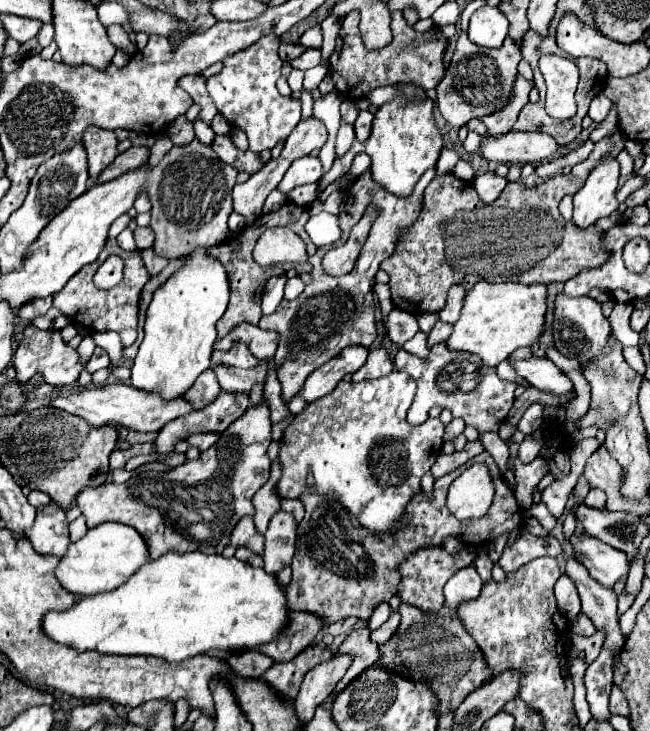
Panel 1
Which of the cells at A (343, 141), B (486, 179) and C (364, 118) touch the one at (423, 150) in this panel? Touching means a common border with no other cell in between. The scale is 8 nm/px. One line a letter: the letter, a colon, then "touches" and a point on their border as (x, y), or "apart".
A: touches (348, 150)
B: apart
C: touches (370, 131)

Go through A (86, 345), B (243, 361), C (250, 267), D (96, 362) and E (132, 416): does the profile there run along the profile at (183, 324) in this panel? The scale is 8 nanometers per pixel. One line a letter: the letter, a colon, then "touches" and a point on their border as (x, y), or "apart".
A: apart
B: touches (210, 358)
C: touches (228, 287)
D: apart
E: touches (154, 391)

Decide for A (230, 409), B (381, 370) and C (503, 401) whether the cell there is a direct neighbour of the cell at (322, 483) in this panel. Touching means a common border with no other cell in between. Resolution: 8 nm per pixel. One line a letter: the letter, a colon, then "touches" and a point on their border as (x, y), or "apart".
A: apart
B: touches (373, 379)
C: touches (412, 399)

